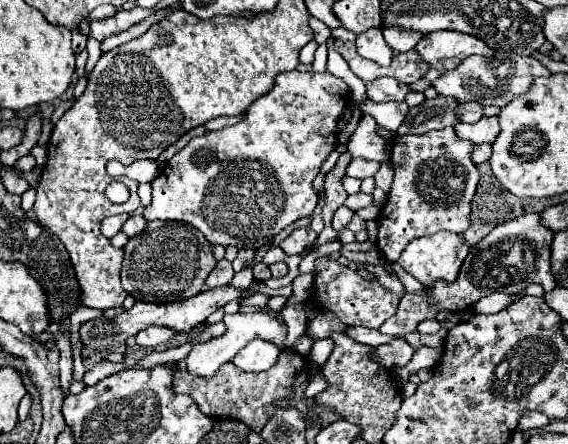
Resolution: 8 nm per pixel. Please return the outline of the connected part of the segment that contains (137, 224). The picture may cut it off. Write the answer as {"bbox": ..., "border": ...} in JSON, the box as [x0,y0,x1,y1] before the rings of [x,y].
{"bbox":[121,213,145,237],"border":[[[133,213],[121,227],[121,231],[127,235],[127,237],[135,237],[137,233],[141,233],[145,229],[145,219],[141,217],[141,213]]]}

